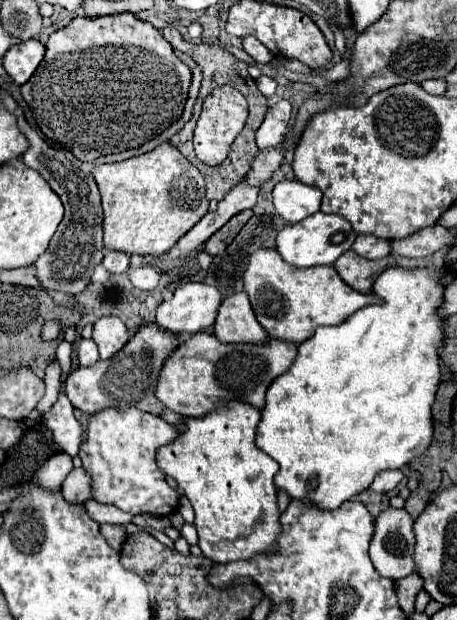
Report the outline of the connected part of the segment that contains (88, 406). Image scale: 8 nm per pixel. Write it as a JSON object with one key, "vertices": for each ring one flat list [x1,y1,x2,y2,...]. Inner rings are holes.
{"vertices":[[144,322,118,354,114,354,108,360,98,360,94,366,76,368,68,376,64,392,72,402,72,406,88,416,94,416,106,408,124,408,124,406,136,406,154,416,162,416,166,406,158,402,154,388,158,386,158,378,166,358,176,348,178,348,178,334,162,330,158,322]]}

